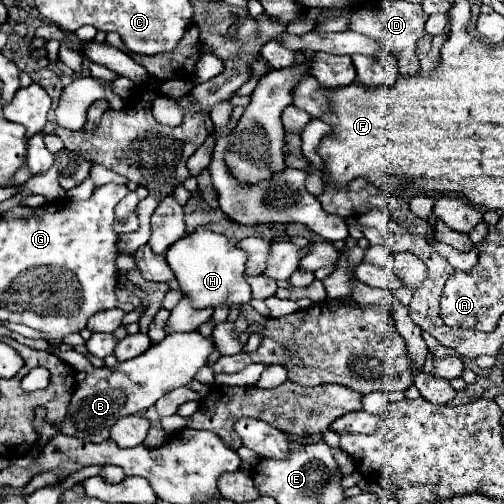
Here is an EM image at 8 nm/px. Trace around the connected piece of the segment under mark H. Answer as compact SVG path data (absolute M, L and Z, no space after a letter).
M202 227L196 233L186 235L166 251L166 261L174 271L174 277L180 283L182 293L188 295L188 299L192 301L192 305L196 305L196 309L242 307L252 299L250 285L246 283L244 277L246 253L230 245L228 239L218 233L212 233Z

